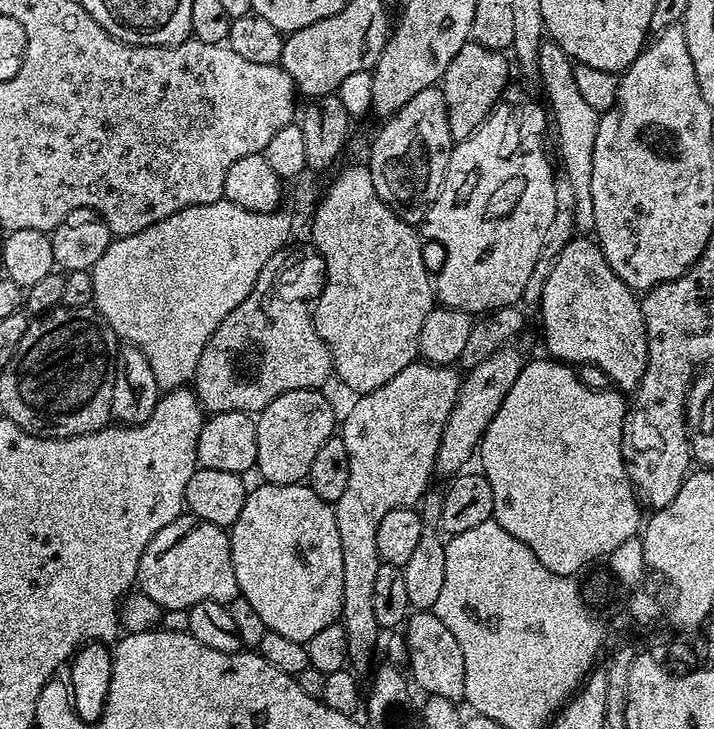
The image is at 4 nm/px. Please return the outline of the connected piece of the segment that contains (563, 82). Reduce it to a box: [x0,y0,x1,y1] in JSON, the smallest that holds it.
[538,39,601,234]

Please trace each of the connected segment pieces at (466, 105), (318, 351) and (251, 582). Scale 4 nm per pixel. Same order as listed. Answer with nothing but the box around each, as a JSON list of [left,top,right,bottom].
[[442,42,509,141],[194,247,333,414],[230,482,342,645]]

